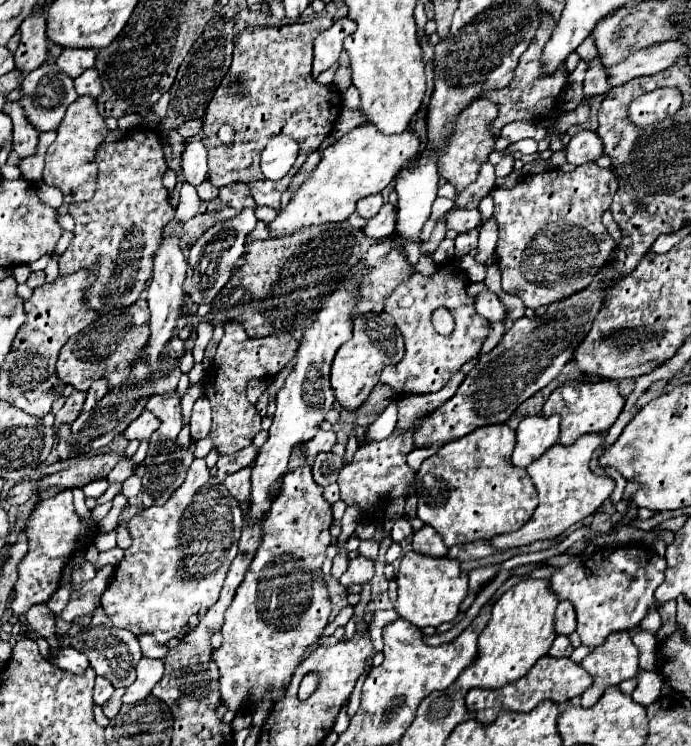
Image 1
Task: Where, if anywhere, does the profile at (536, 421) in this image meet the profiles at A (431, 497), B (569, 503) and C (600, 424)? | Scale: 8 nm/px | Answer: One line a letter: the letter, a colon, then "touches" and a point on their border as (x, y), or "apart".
A: touches (512, 453)
B: touches (542, 453)
C: touches (559, 424)

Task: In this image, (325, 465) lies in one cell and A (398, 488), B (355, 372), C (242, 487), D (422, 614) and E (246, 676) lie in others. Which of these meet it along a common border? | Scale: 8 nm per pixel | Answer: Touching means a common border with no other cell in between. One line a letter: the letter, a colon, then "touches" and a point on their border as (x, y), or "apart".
A: touches (338, 472)
B: apart
C: apart
D: apart
E: touches (314, 477)

